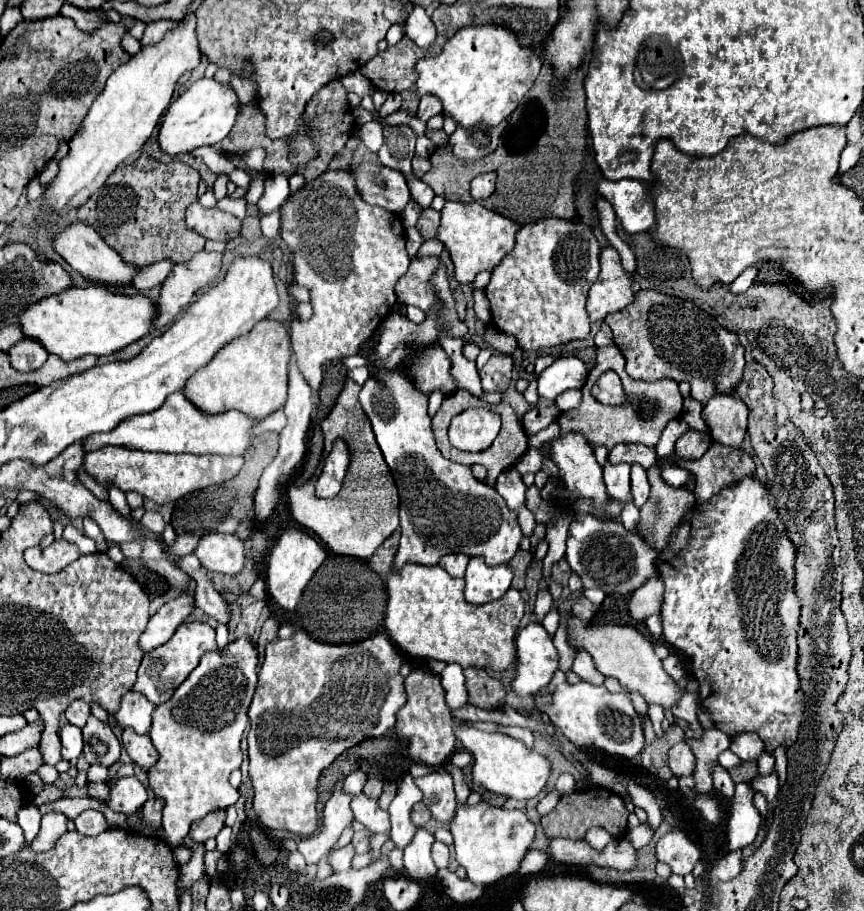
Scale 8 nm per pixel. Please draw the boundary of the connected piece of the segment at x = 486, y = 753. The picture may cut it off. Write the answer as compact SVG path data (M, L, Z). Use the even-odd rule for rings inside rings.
M464 722L454 724L454 736L462 744L462 748L474 756L472 780L484 786L486 790L516 800L530 800L538 796L538 792L546 786L550 774L550 762L542 754L528 750L520 740L514 740L500 732L488 734Z

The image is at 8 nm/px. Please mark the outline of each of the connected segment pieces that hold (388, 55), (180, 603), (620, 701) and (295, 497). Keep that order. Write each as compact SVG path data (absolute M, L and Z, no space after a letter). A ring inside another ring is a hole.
M404 36L396 46L378 52L366 66L362 66L362 74L378 90L402 92L412 88L408 86L408 74L412 74L414 64L424 56L428 54L424 54L420 48L416 48L412 40Z
M182 594L178 596L176 600L170 600L166 602L148 622L144 634L140 636L138 640L138 646L140 650L146 654L162 644L166 644L174 630L186 620L186 616L192 612L192 606L194 606L194 598L190 598L188 594Z
M556 670L550 680L550 690L544 688L540 694L550 692L552 704L542 706L550 720L576 744L576 746L594 746L614 756L634 760L644 750L644 720L634 710L632 698L626 692L612 694L604 686L594 686L588 682L568 684L562 670Z
M348 378L342 394L338 396L336 406L322 422L324 458L330 454L336 438L346 442L352 456L340 494L334 498L318 498L314 492L314 484L310 482L300 488L290 486L288 506L292 518L314 534L318 534L334 554L356 556L366 560L398 528L398 490L392 472L376 444L370 420L366 418L358 402L358 392L360 386L352 378Z

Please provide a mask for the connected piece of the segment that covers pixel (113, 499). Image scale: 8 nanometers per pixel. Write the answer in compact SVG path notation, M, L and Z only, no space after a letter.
M108 490L110 492L110 504L120 512L124 514L124 518L130 518L130 508L126 504L126 498L124 498L124 492L122 490Z

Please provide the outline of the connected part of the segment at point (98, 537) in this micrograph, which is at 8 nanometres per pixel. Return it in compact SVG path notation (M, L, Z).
M84 518L84 536L92 538L98 546L98 552L106 552L106 544L104 544L104 534L100 532L100 528L96 526L96 522L92 522L90 518Z

